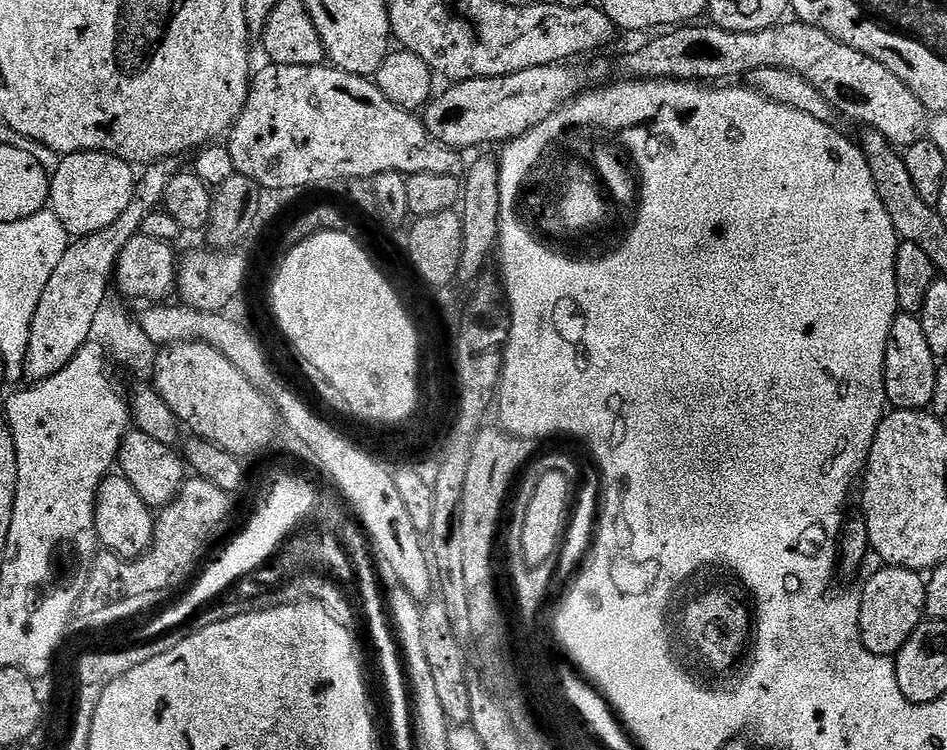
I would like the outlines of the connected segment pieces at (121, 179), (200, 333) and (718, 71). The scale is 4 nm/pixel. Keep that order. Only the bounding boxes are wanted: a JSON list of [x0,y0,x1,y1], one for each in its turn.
[[50,152,136,237],[138,306,281,388],[628,22,930,146]]

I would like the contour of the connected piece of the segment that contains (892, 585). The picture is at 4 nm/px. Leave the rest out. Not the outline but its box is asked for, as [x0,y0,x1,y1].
[860,566,926,657]

